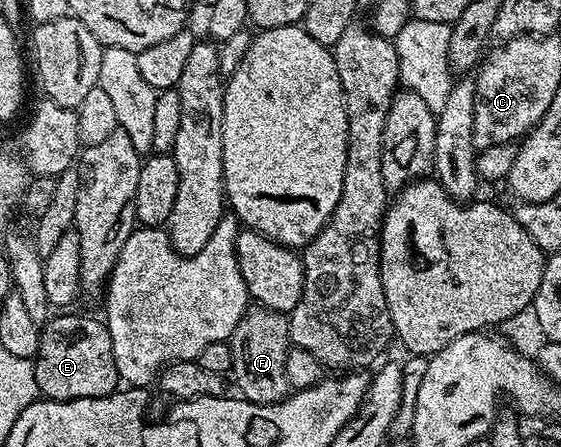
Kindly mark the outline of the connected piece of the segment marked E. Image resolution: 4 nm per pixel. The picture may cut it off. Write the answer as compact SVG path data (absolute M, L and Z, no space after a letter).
M59 312L48 318L39 332L39 347L33 359L37 388L44 399L52 402L68 402L82 398L104 398L120 389L121 379L113 360L113 340L109 336L106 321L90 318L87 314Z

